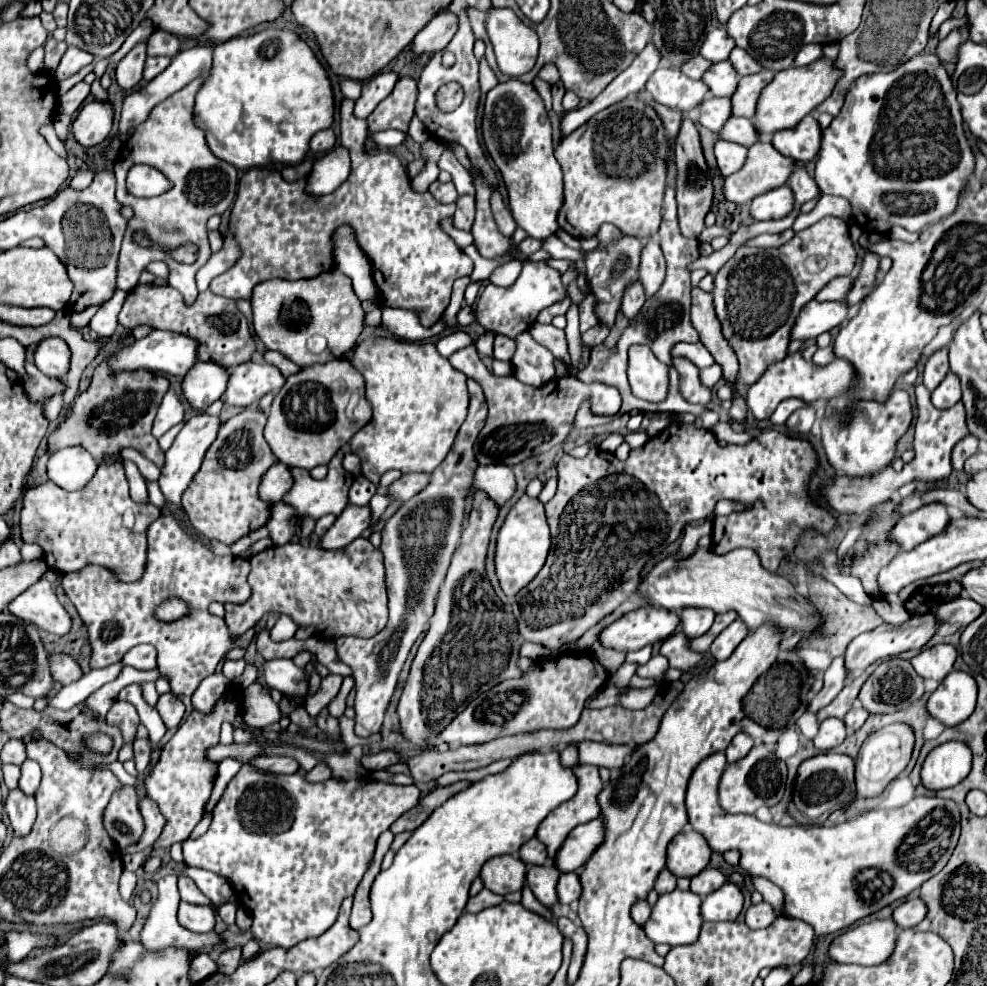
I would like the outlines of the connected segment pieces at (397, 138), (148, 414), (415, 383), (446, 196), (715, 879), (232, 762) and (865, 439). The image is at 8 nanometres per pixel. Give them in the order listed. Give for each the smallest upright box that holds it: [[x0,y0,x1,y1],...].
[[373,130,407,148],[47,362,169,468],[349,338,469,484],[429,180,459,204],[691,868,727,898],[207,758,241,810],[823,388,911,478]]

